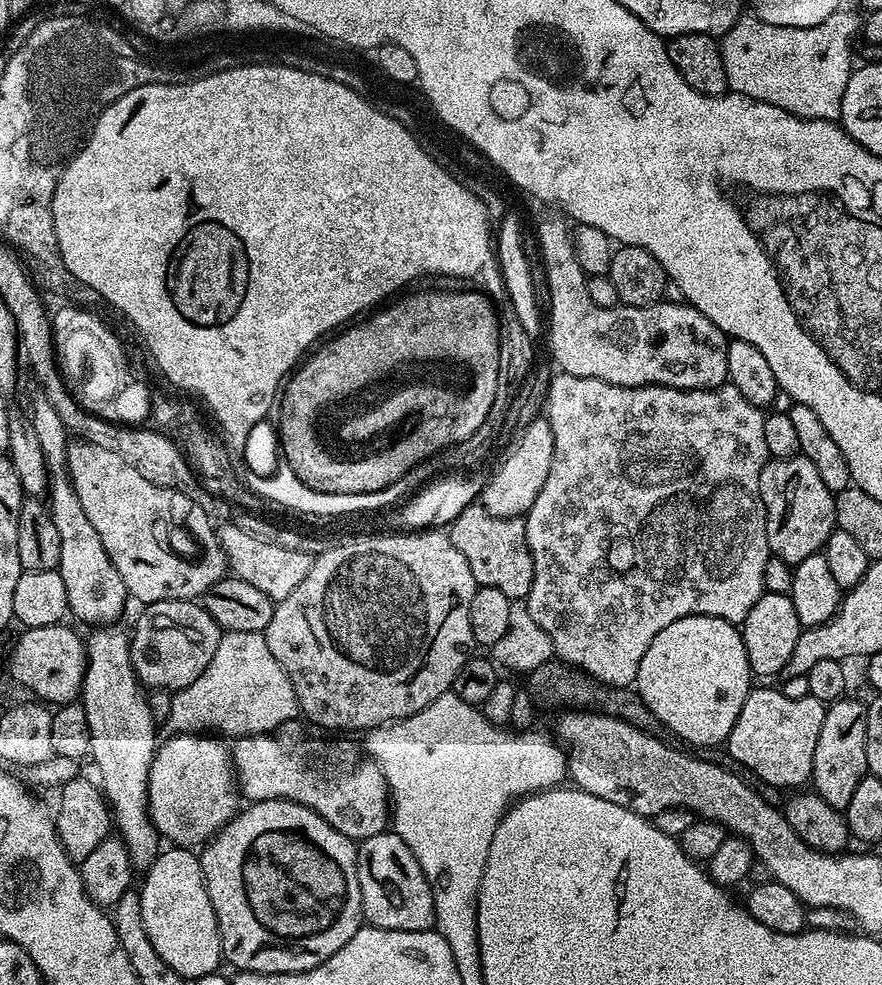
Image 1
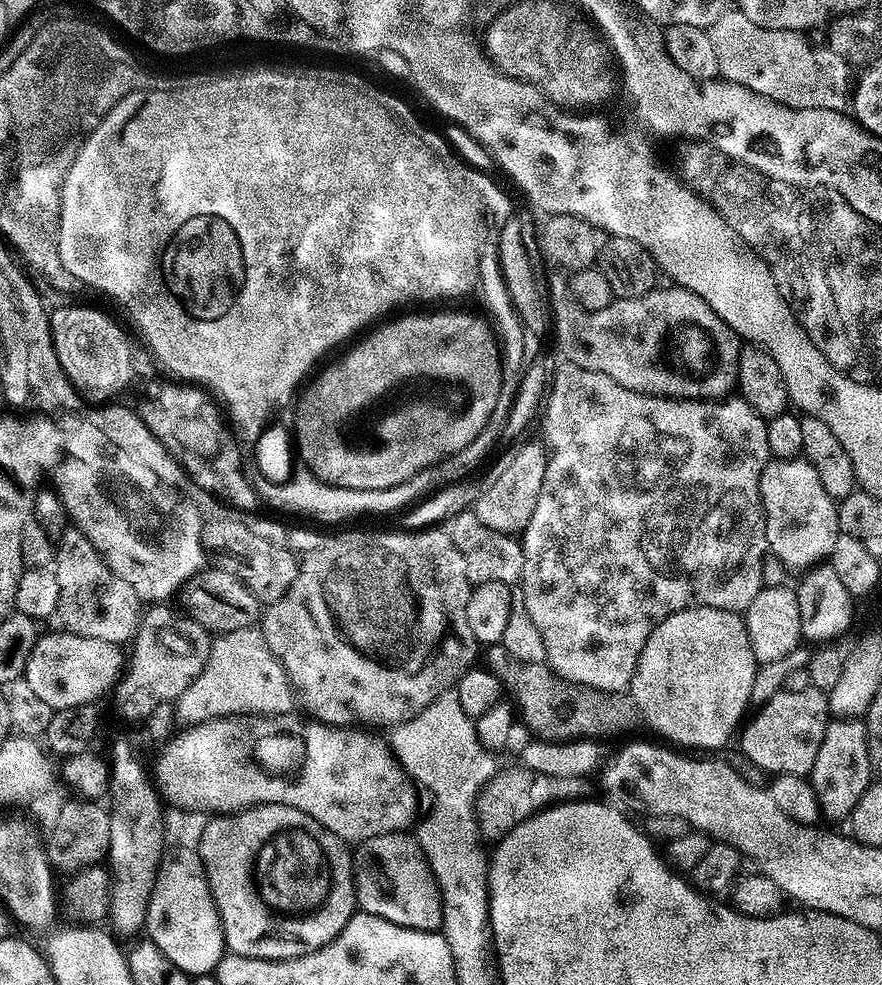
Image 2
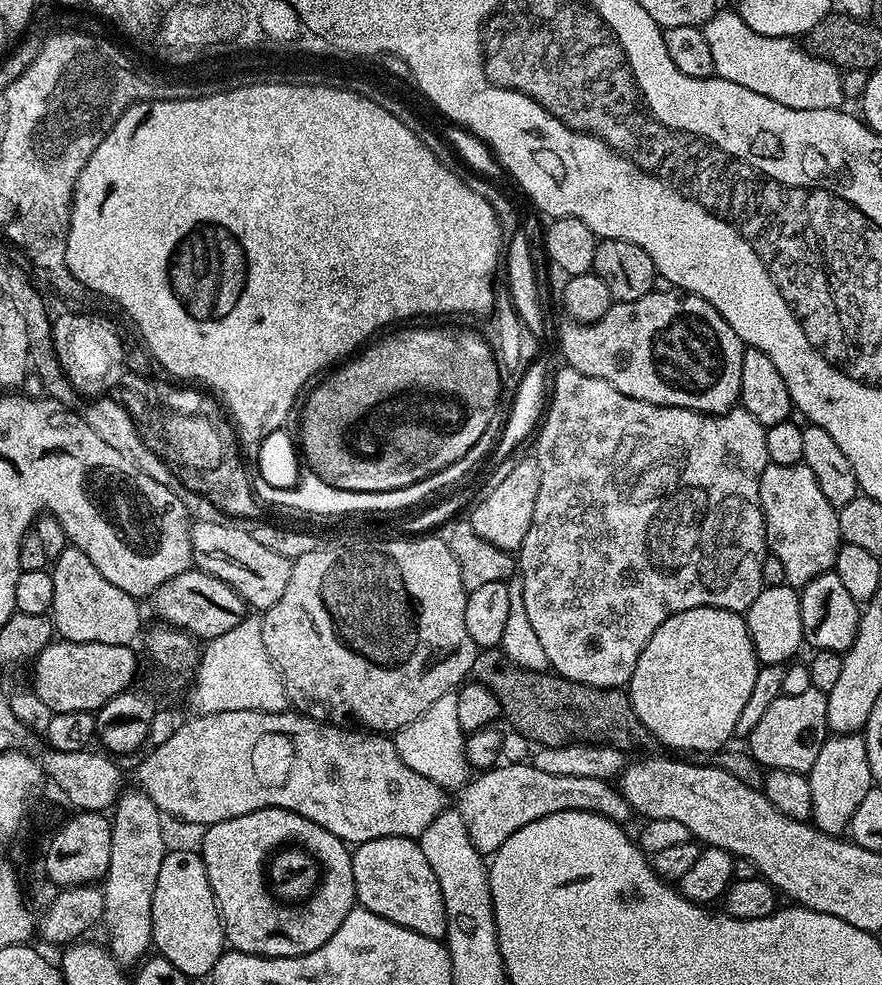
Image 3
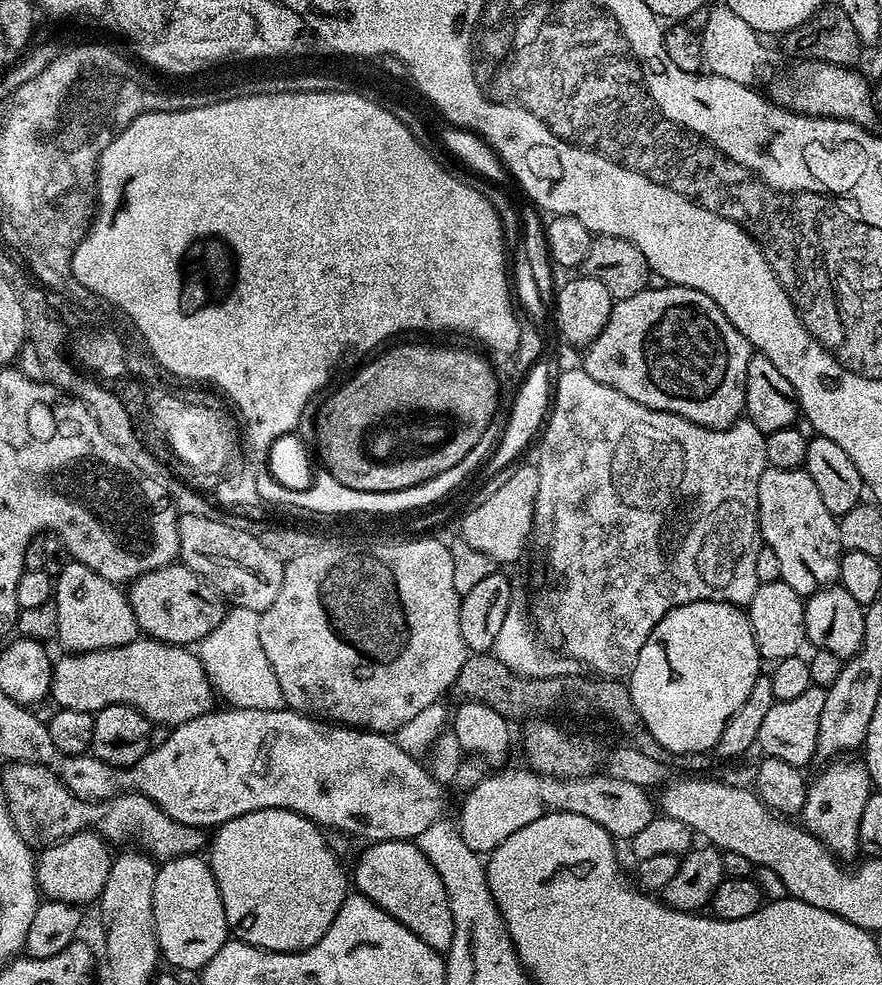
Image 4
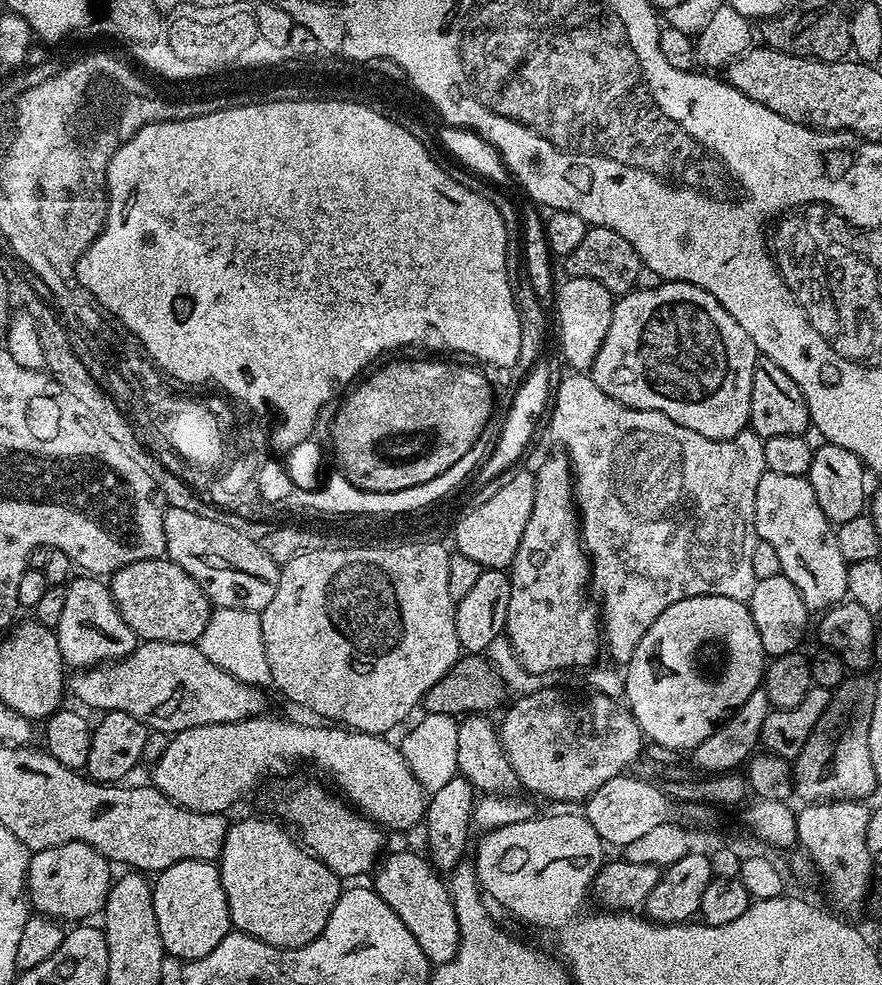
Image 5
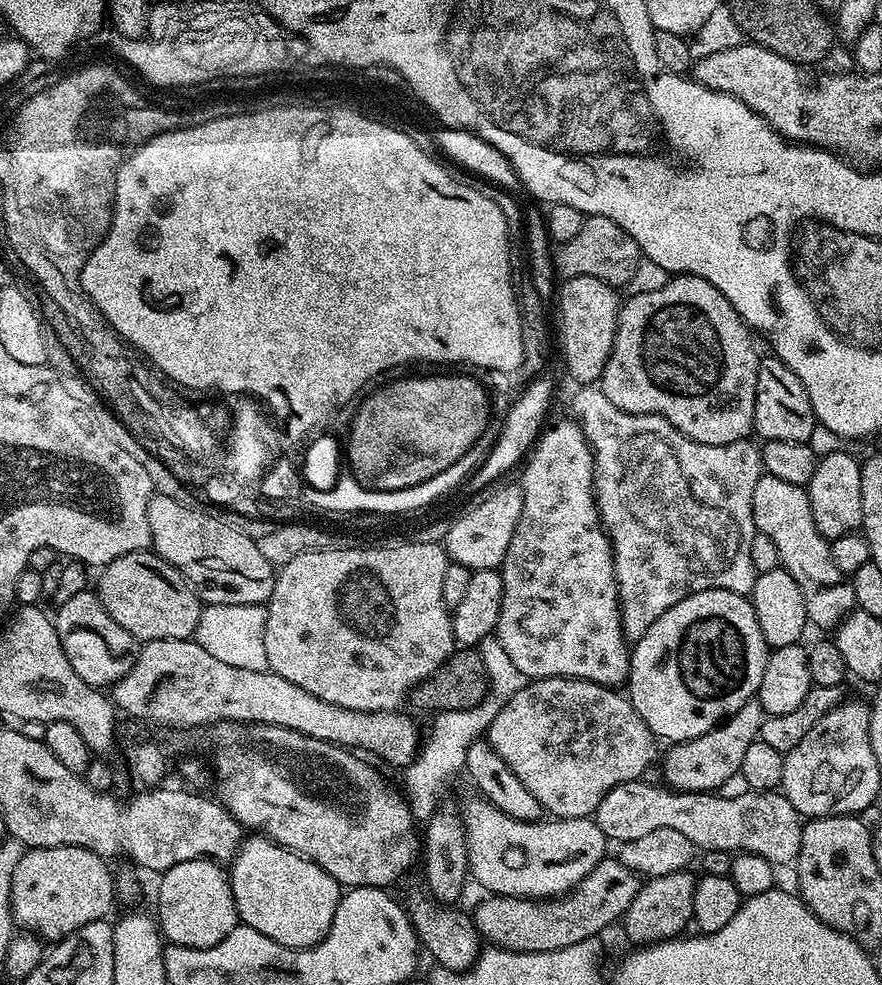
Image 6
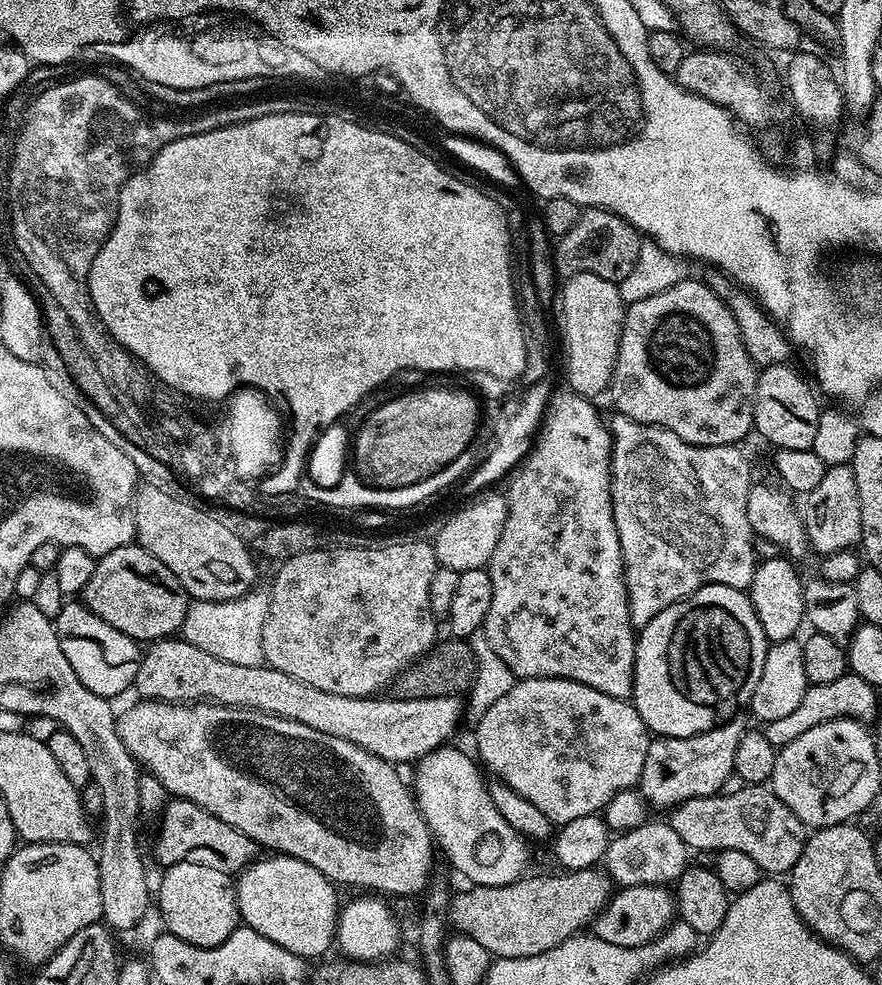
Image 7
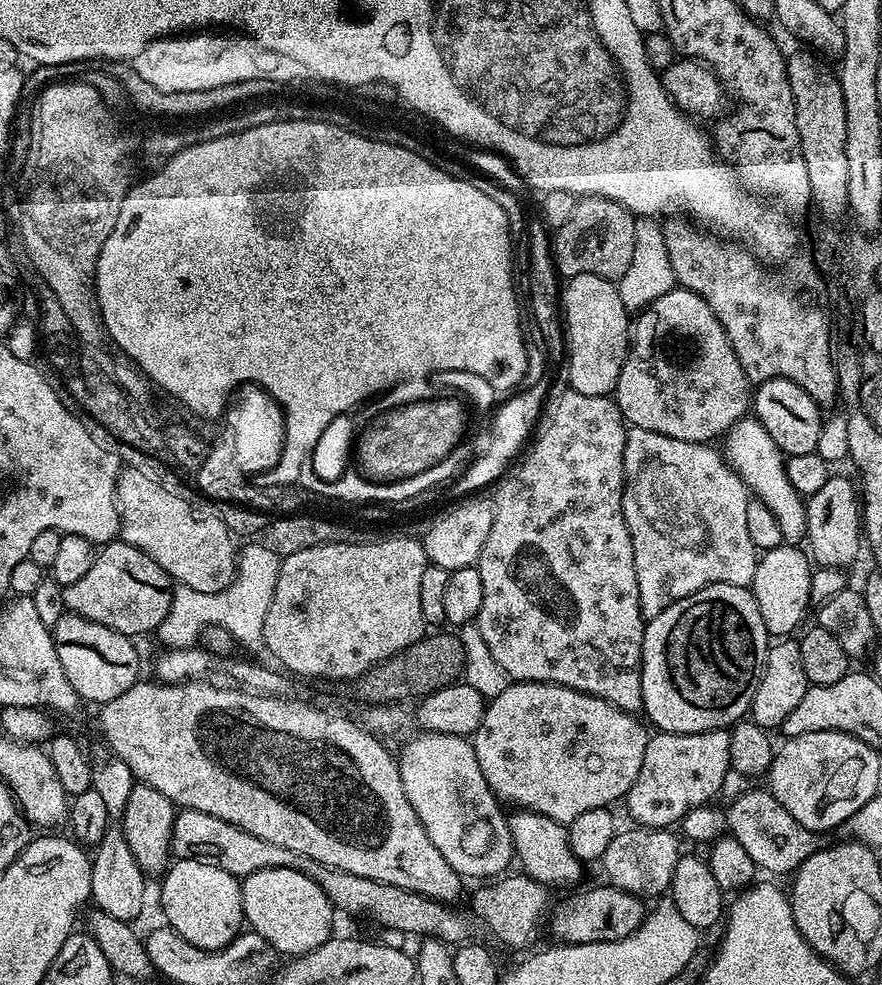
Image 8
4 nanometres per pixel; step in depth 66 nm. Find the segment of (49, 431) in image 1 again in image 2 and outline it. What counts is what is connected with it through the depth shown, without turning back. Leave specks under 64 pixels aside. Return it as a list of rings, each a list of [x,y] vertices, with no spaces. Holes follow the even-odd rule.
[[[65,527],[59,540],[55,541],[54,571],[58,578],[56,616],[67,631],[86,638],[102,638],[102,642],[121,646],[131,641],[140,625],[142,602],[133,588],[106,566],[90,538],[86,538],[79,528]]]

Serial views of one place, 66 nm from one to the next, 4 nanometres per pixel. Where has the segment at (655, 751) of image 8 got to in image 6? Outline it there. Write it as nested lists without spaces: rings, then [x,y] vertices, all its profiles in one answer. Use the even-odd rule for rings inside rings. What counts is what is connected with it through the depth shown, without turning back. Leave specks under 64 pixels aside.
[[[753,698],[706,734],[673,743],[664,756],[663,783],[677,792],[716,792],[726,778],[739,773],[742,757],[752,741],[759,737],[764,718],[760,701]]]

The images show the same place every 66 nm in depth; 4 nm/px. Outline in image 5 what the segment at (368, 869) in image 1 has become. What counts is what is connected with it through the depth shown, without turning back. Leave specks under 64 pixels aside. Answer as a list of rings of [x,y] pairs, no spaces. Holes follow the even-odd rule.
[[[396,852],[393,856],[387,856],[379,861],[375,869],[374,891],[382,898],[382,902],[386,902],[386,906],[390,906],[390,910],[394,910],[394,914],[398,914],[398,918],[402,918],[402,926],[414,934],[414,942],[422,946],[422,954],[426,954],[429,965],[450,962],[456,957],[460,945],[460,927],[447,883],[423,855]]]

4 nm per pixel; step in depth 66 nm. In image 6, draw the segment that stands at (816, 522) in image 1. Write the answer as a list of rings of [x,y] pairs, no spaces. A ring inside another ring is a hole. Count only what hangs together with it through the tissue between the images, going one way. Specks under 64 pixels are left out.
[[[761,475],[758,486],[754,486],[754,502],[752,513],[757,533],[764,536],[776,547],[780,555],[779,563],[798,582],[802,594],[806,598],[820,596],[820,604],[809,602],[806,606],[809,625],[817,624],[820,628],[835,629],[836,625],[856,608],[854,586],[845,573],[834,566],[834,558],[830,554],[830,542],[822,534],[818,534],[818,526],[814,526],[814,514],[810,510],[810,498],[804,488],[790,486],[790,482],[782,482],[782,478]]]

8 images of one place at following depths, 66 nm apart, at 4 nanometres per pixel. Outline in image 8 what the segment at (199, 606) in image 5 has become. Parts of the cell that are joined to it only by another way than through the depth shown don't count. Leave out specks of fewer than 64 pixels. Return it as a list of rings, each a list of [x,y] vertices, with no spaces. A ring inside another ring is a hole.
[[[117,538],[101,547],[96,554],[94,566],[78,582],[67,585],[64,589],[64,607],[69,612],[78,614],[82,618],[90,618],[90,622],[98,622],[102,626],[110,626],[110,630],[118,630],[118,634],[129,638],[144,636],[147,632],[155,633],[160,623],[166,618],[166,614],[172,605],[172,589],[174,581],[172,577],[154,562],[142,550],[125,544]]]

